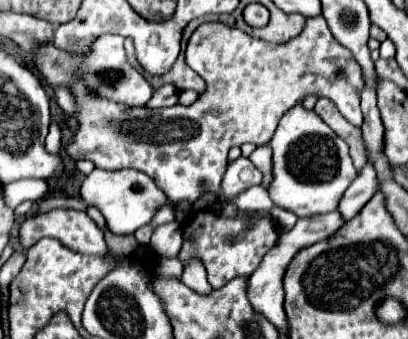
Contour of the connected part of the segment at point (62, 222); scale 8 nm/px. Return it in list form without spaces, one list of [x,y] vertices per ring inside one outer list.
[[[53,210],[53,212],[47,212],[47,214],[31,216],[31,218],[27,218],[19,226],[19,240],[21,240],[23,248],[29,248],[33,242],[37,242],[37,240],[41,240],[45,236],[59,240],[63,246],[69,246],[77,254],[91,254],[91,256],[111,254],[111,250],[105,244],[103,232],[97,228],[97,224],[85,212],[77,212],[77,210]]]

